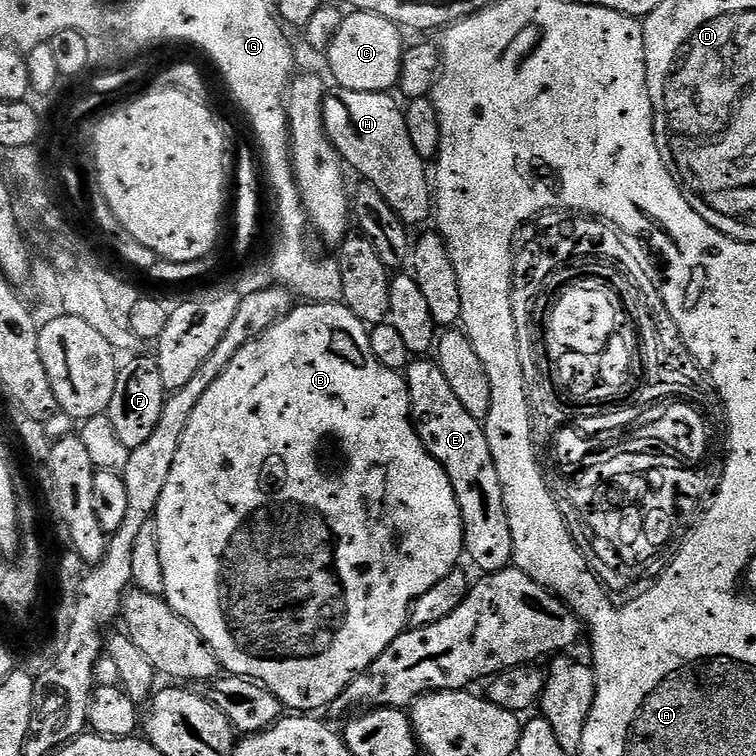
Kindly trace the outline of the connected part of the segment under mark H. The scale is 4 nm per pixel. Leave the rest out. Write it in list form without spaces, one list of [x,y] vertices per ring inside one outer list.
[[[338,87],[324,97],[324,133],[328,141],[336,147],[343,163],[352,168],[369,184],[373,184],[386,198],[386,202],[403,220],[405,225],[420,224],[431,217],[434,212],[434,192],[430,187],[430,172],[424,169],[425,157],[414,150],[414,142],[410,142],[408,133],[408,117],[403,107],[396,105],[396,100],[388,92],[359,92],[349,88]]]

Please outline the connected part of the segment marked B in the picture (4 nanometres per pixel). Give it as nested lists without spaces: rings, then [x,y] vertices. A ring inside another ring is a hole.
[[[304,302],[300,305],[293,307],[290,315],[283,316],[278,323],[271,324],[261,336],[254,338],[254,342],[244,344],[242,350],[238,350],[238,354],[234,354],[234,358],[226,366],[224,373],[214,382],[214,386],[210,386],[210,390],[206,390],[206,394],[202,394],[202,402],[198,402],[198,406],[194,406],[194,414],[190,414],[186,434],[182,434],[180,439],[178,455],[174,457],[170,478],[166,478],[166,487],[158,498],[154,523],[158,538],[158,558],[162,558],[163,599],[168,601],[170,607],[183,620],[190,622],[190,626],[194,626],[194,630],[204,639],[204,643],[212,649],[216,659],[219,660],[221,669],[233,676],[245,676],[248,680],[255,680],[257,684],[271,690],[285,709],[291,710],[293,713],[316,714],[319,713],[319,708],[327,709],[336,701],[340,694],[346,690],[346,686],[350,686],[350,682],[354,682],[354,678],[361,676],[372,665],[374,658],[378,658],[378,654],[382,654],[382,650],[386,650],[386,646],[390,646],[390,642],[394,642],[394,638],[398,638],[401,632],[405,631],[410,622],[412,604],[419,596],[426,594],[426,590],[430,590],[430,586],[442,582],[442,578],[446,578],[446,574],[457,571],[459,564],[456,563],[459,562],[460,556],[462,560],[466,549],[464,547],[464,523],[458,506],[458,498],[454,494],[454,486],[450,482],[446,469],[428,453],[426,446],[416,433],[416,426],[411,417],[412,403],[408,397],[407,379],[401,373],[382,366],[382,362],[378,362],[378,358],[374,358],[374,354],[370,350],[369,329],[343,302],[337,304]]]

